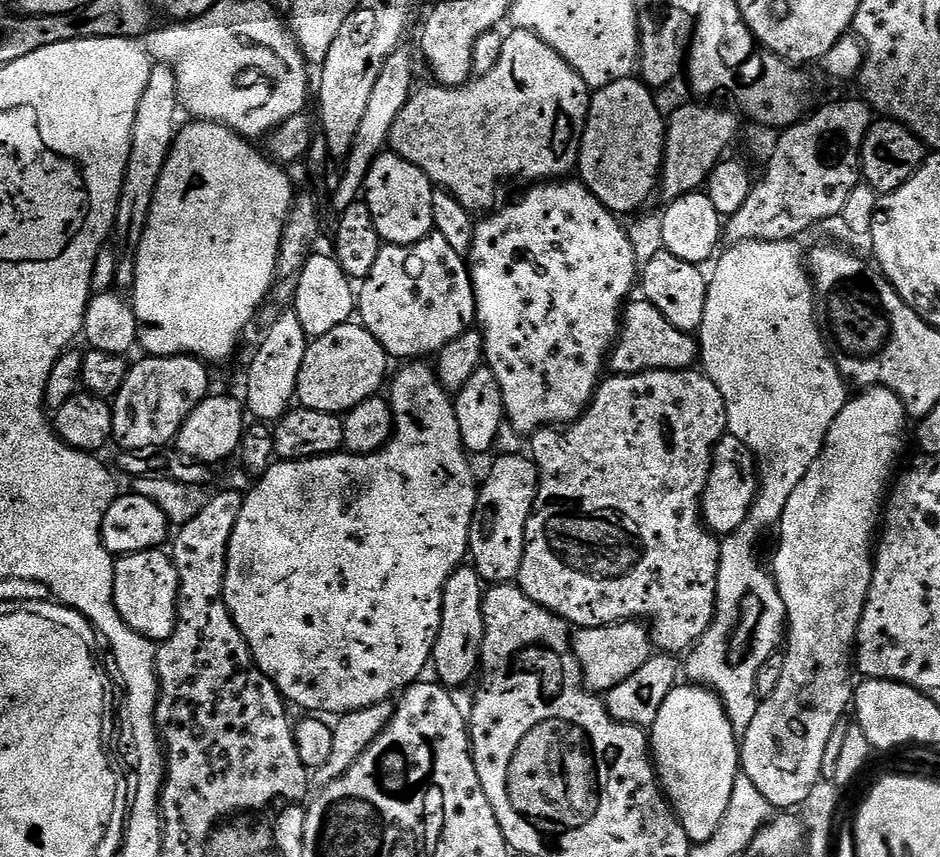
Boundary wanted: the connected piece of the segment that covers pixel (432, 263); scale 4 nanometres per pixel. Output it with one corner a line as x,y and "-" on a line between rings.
433,231
425,240
413,244
384,244
374,262
374,270
358,288
358,320
384,348
389,357
401,356
401,361
428,358
438,354
454,338
476,324
476,299
472,289
472,273
465,257
453,250
442,234

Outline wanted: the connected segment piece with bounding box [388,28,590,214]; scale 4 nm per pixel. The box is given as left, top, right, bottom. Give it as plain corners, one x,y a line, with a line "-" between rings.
512,28
502,42
498,66
494,66
490,74
476,76
457,88
431,87
417,87
413,91
398,118
394,118
388,143
391,151
418,166
437,189
449,192
469,212
487,213
496,200
496,187
503,180
517,176
527,182
552,182
567,177
571,173
568,171
579,165
590,89
588,83
549,44
542,42
536,32

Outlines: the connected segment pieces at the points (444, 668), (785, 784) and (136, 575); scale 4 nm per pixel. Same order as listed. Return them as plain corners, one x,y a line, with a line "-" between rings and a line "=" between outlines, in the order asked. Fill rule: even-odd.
461,566
456,569
454,575
446,582
446,590
442,604
442,622
440,623
440,633
434,644
432,651
431,667
436,668
435,679
449,690
457,690
463,684
468,684
472,680
472,675
477,675
480,668
480,651
484,641
484,594
486,591
486,581
478,575
475,567
=
870,388
856,395
853,395
848,403
845,404
844,409
838,414
838,418
834,418
834,422
828,431
826,442
822,446
822,450
818,454
814,466
810,466
806,478
802,478
802,482
798,482
798,490
794,490
794,494
790,496
790,502
786,502
786,510
782,514
778,525
780,545
776,548
776,557
773,558
772,564
770,563
770,571
776,577
776,585
784,603
786,648
788,644
788,652
785,651
783,653
782,682
778,682
778,690
774,690
774,694
763,697
759,701
754,722
750,722
743,731
742,743
740,744
740,762
743,775
748,780
754,782
754,786
758,786
758,790
772,803
776,810
796,810
807,803
809,800
808,795
814,789
815,784
822,780
823,754
826,752
826,744
830,739
830,734
833,733
834,726
837,726
840,720
845,719
846,713
844,711
847,708
849,711
850,705
853,703
853,652
856,646
856,635
858,634
858,626
862,618
862,610
866,606
868,591
872,585
874,537
878,532
878,521
882,516
882,505
885,503
886,493
889,491
890,481
893,479
892,467
895,466
896,459
900,456
900,447
904,444
904,420
906,421
904,402
898,399
888,388
=
151,548
145,552
131,552
129,556
119,557
114,563
114,606
118,610
118,614
122,618
122,622
126,626
130,626
130,630
134,630
138,634
142,634
147,640
153,642
163,642
170,638
170,634
174,634
176,629
176,603
180,601
180,579
178,578
178,570
176,563
173,562
171,555
167,551

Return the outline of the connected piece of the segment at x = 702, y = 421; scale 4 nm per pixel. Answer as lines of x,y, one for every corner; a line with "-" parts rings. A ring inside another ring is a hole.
700,370
643,372
633,376
612,374
609,377
609,380
608,377
601,379
599,388
592,395
592,403
579,420
567,426
542,428
531,437
530,456
540,469
540,489
536,492
536,501
526,526
526,546
518,586
531,600
538,602
538,606
550,610
577,629
601,628
607,624
619,624
622,620
639,621
644,618
640,616
649,616
656,620
656,625
650,628
653,645
668,654
684,654
699,644
716,613
720,540
708,530
702,519
702,501
712,469
712,451
726,435
726,406
716,383

